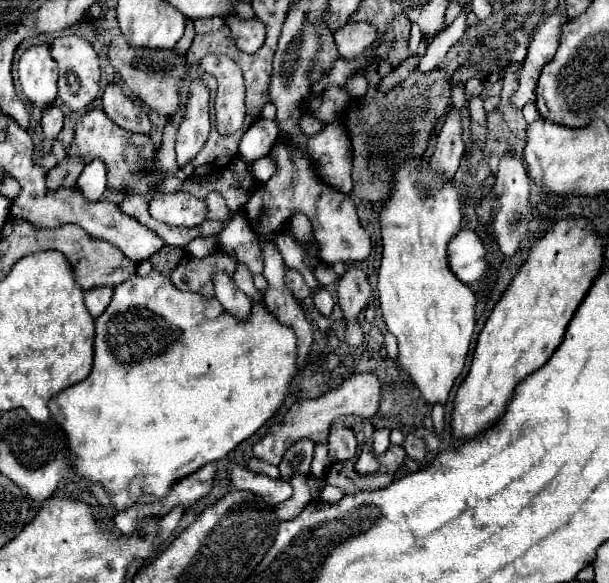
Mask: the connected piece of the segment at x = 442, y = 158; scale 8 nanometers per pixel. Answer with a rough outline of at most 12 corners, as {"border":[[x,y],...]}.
{"border":[[450,108],[430,158],[432,168],[454,178],[464,154],[462,120]]}

